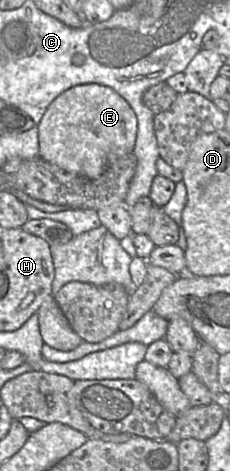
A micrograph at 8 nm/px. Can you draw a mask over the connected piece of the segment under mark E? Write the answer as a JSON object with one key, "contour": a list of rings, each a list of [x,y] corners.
{"contour":[[[88,83],[56,97],[39,124],[39,157],[62,170],[90,179],[100,177],[113,155],[133,152],[137,118],[127,103],[108,86]]]}

